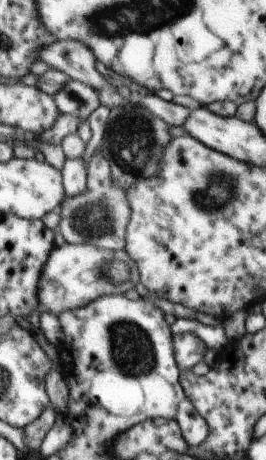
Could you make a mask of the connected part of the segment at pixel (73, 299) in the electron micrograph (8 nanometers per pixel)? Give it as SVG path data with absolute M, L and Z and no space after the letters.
M67 242L61 247L56 246L42 275L40 303L58 316L65 310L91 305L93 301L107 295L125 295L136 282L140 282L139 267L133 264L134 260L125 249L114 251L90 244Z

